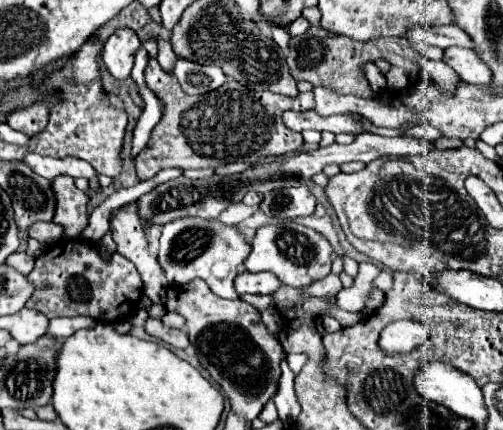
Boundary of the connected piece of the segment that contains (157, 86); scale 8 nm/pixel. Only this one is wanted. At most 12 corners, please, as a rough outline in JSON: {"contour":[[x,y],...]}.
{"contour":[[156,58],[146,86],[162,120],[136,156],[164,168],[218,168],[298,152],[284,110],[296,98],[226,80],[188,96]]}

